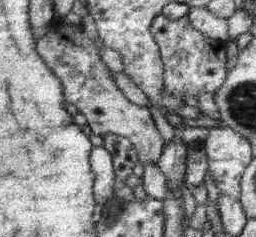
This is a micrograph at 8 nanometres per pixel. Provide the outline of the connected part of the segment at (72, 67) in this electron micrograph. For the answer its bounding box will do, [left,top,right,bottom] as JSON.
[37,18,165,163]

